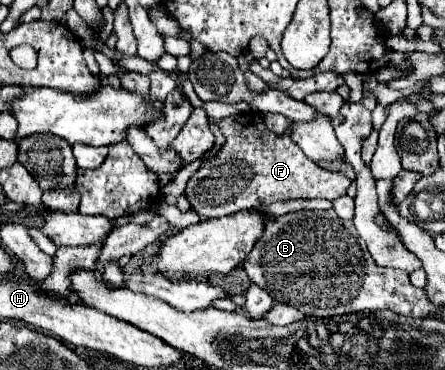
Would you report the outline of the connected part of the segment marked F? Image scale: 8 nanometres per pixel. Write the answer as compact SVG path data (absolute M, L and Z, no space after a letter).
M257 112L229 116L219 122L219 128L227 136L227 144L217 156L203 162L203 166L193 174L185 188L191 208L201 218L221 218L277 200L335 200L343 196L351 184L349 178L345 178L341 172L321 170L313 160L305 158L301 148L291 142L289 132L285 136L275 136L269 132L263 116Z

